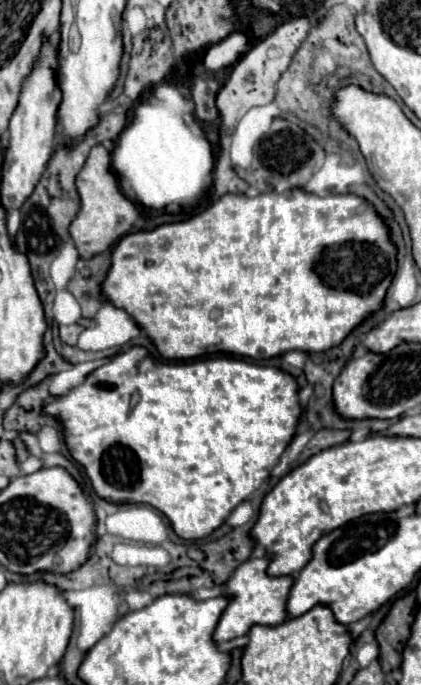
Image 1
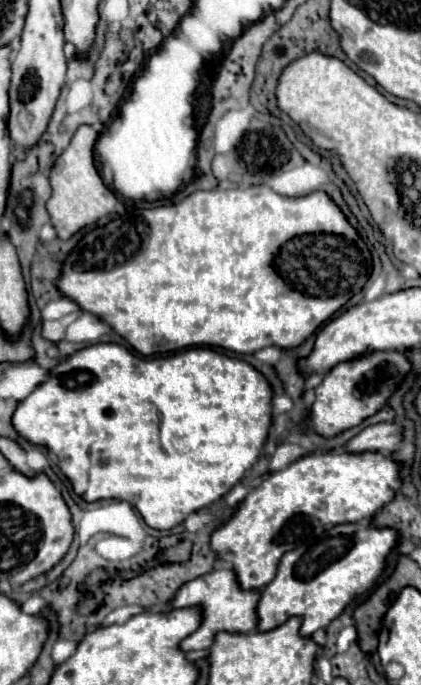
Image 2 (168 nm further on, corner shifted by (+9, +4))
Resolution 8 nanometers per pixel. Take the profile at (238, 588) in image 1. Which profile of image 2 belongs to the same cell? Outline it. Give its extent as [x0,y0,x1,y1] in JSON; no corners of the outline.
[173,570,259,650]

